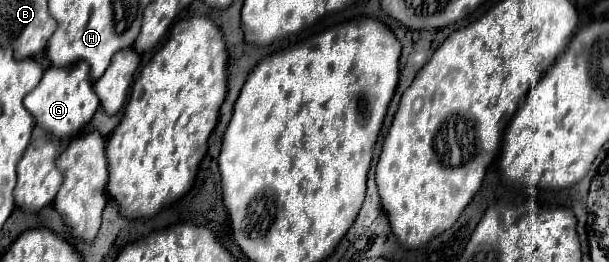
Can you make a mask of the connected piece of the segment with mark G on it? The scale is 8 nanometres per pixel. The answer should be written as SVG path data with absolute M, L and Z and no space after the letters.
M81 60L65 68L57 68L57 66L47 68L41 82L29 96L25 96L23 104L31 112L35 122L47 132L51 132L53 136L59 136L59 138L77 136L81 128L93 118L99 106L99 98L93 92L93 82L89 76L89 64Z

